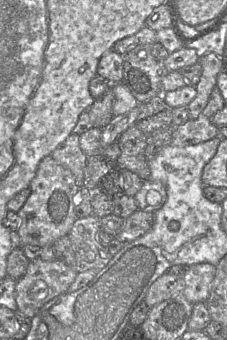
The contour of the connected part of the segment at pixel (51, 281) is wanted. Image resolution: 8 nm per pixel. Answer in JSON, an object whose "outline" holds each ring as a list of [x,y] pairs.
{"outline":[[[57,258],[29,260],[26,273],[16,281],[16,312],[32,318],[45,303],[67,292],[77,274]]]}

